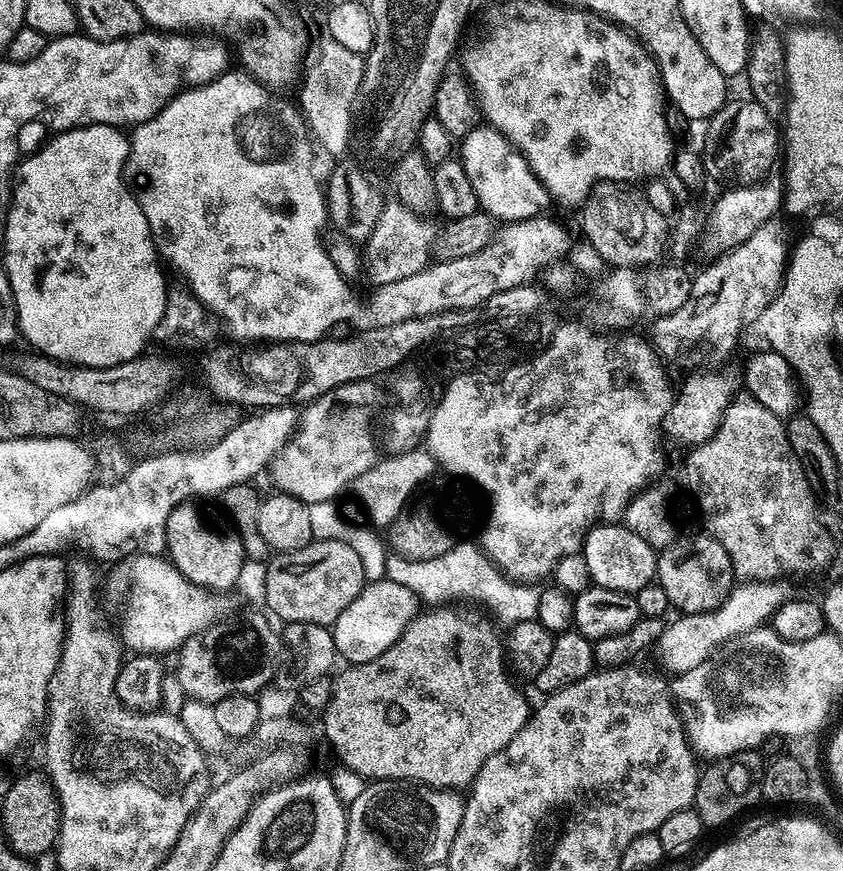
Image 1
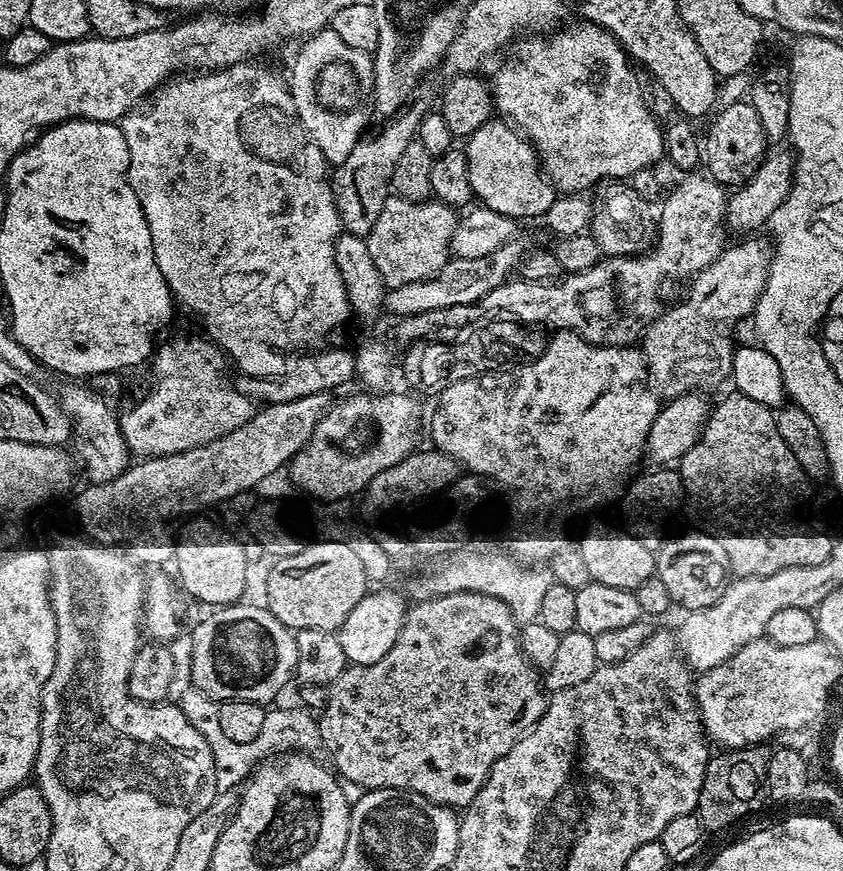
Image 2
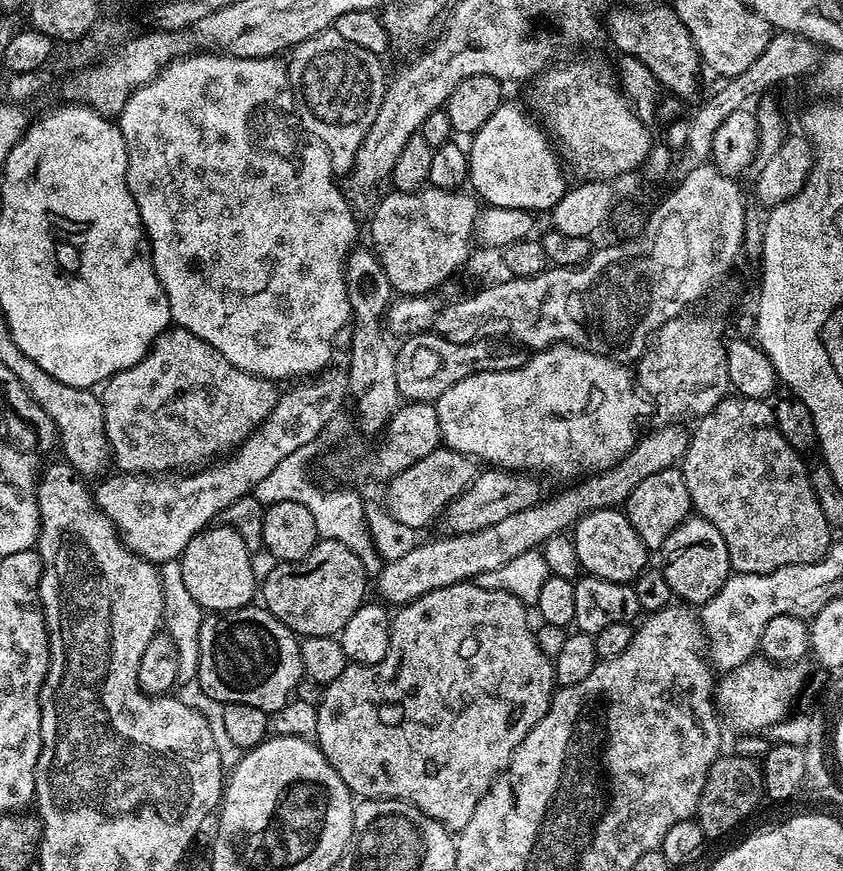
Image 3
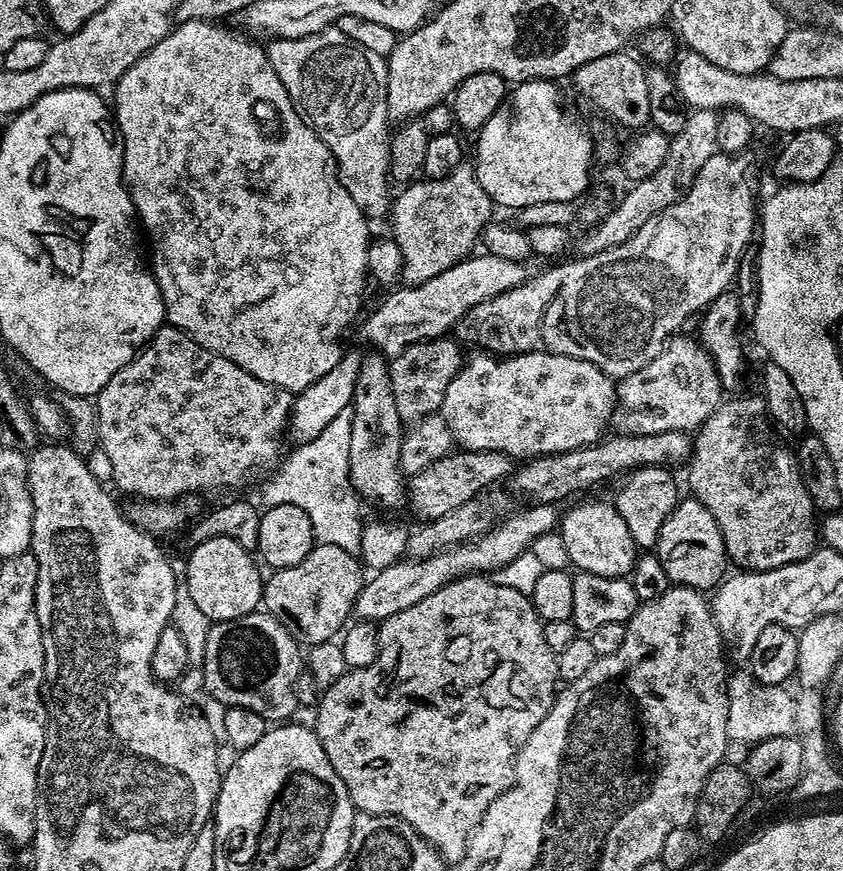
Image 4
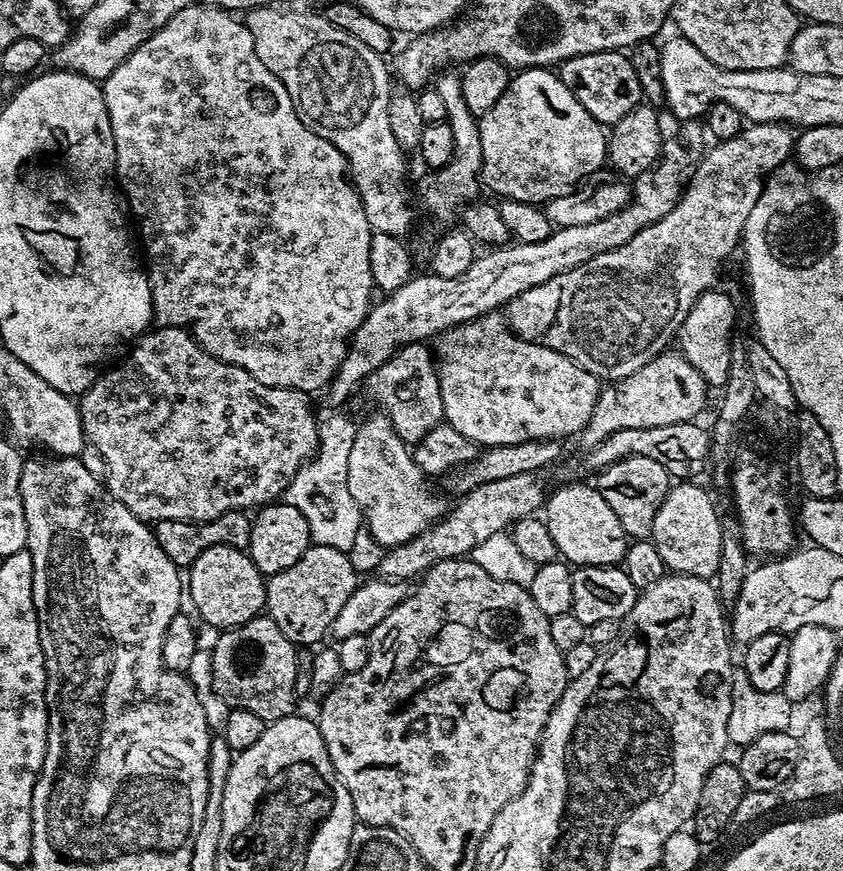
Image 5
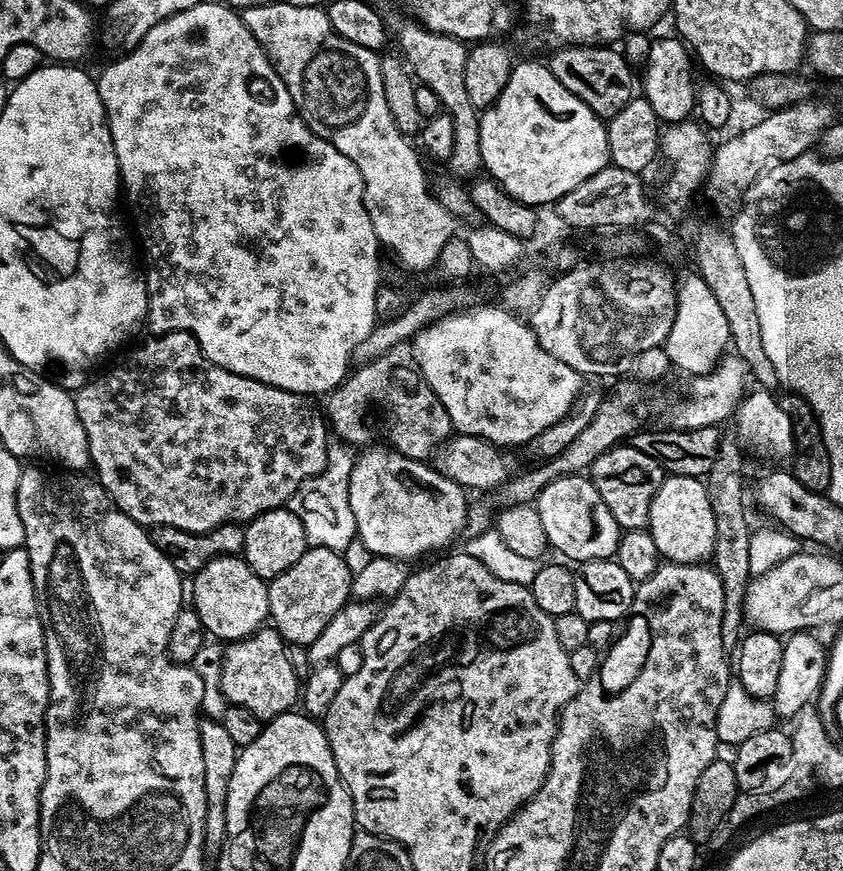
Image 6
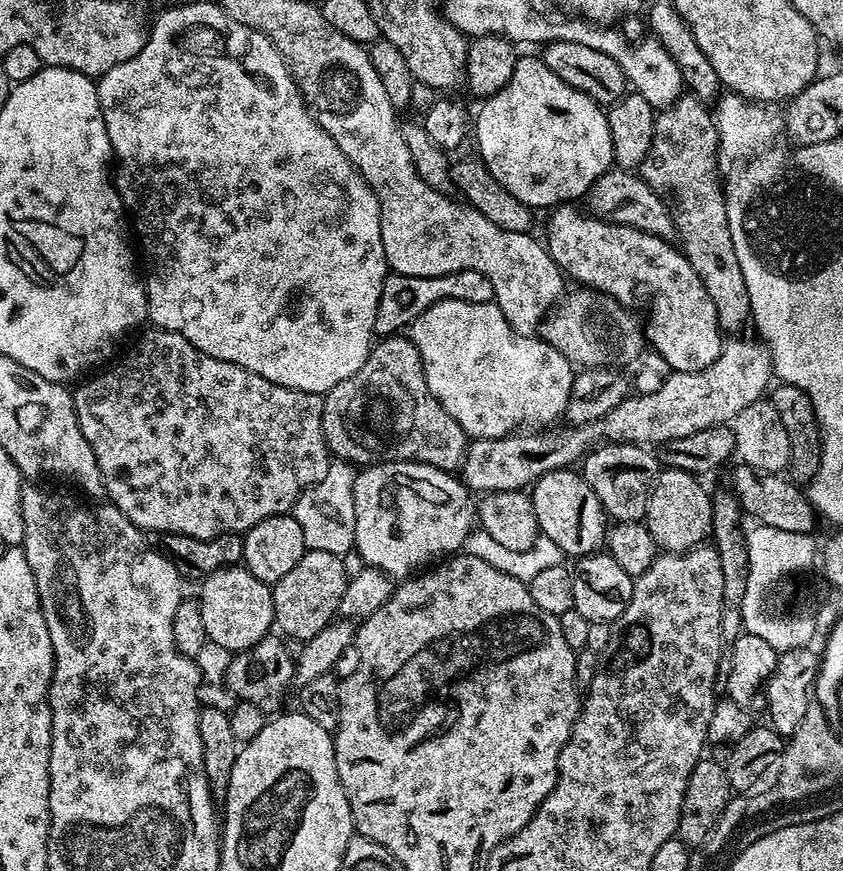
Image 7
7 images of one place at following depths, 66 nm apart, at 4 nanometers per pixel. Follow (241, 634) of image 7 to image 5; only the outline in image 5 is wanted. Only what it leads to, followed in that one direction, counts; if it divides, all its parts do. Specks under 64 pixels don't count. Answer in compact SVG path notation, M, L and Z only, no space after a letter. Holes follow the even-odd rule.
M210 546L210 550L202 550L202 554L198 554L198 558L188 569L188 572L190 574L191 597L194 598L194 605L197 606L196 616L199 619L204 619L210 627L216 628L215 630L236 628L240 624L250 622L265 611L266 577L263 572L258 570L258 566L254 566L247 551L230 546Z

